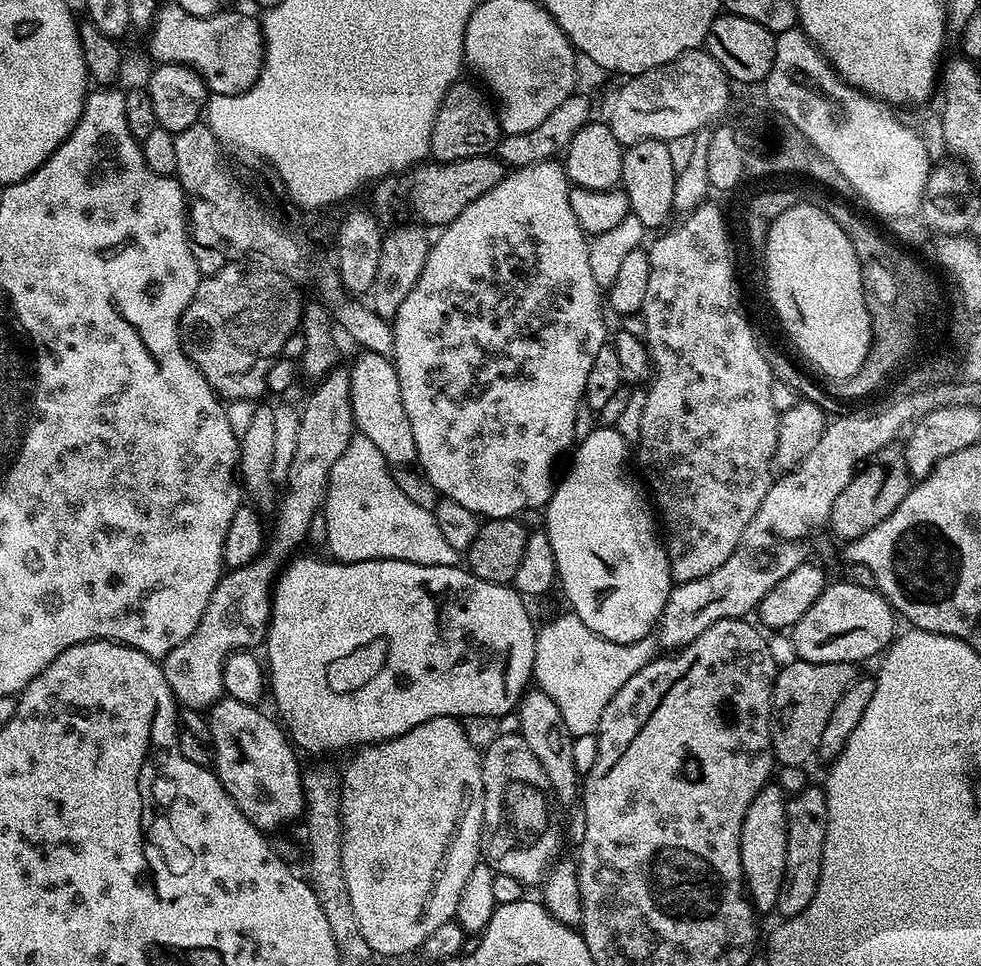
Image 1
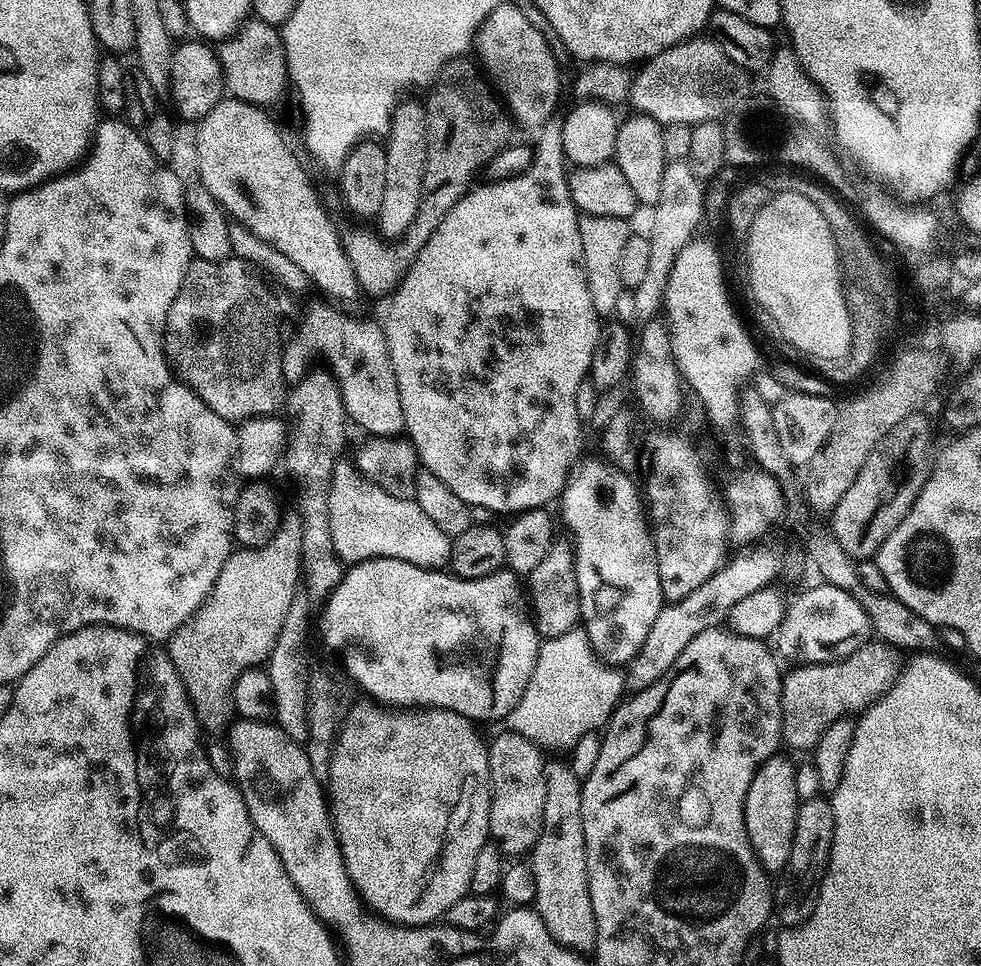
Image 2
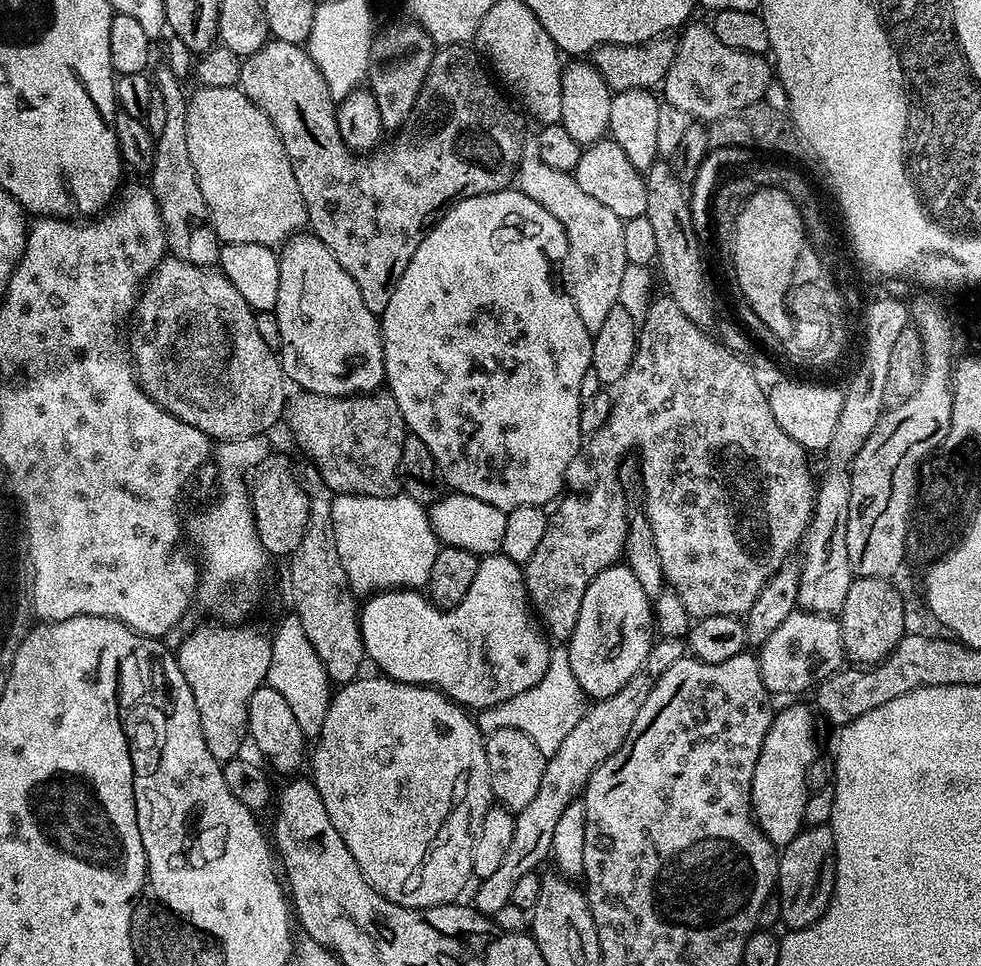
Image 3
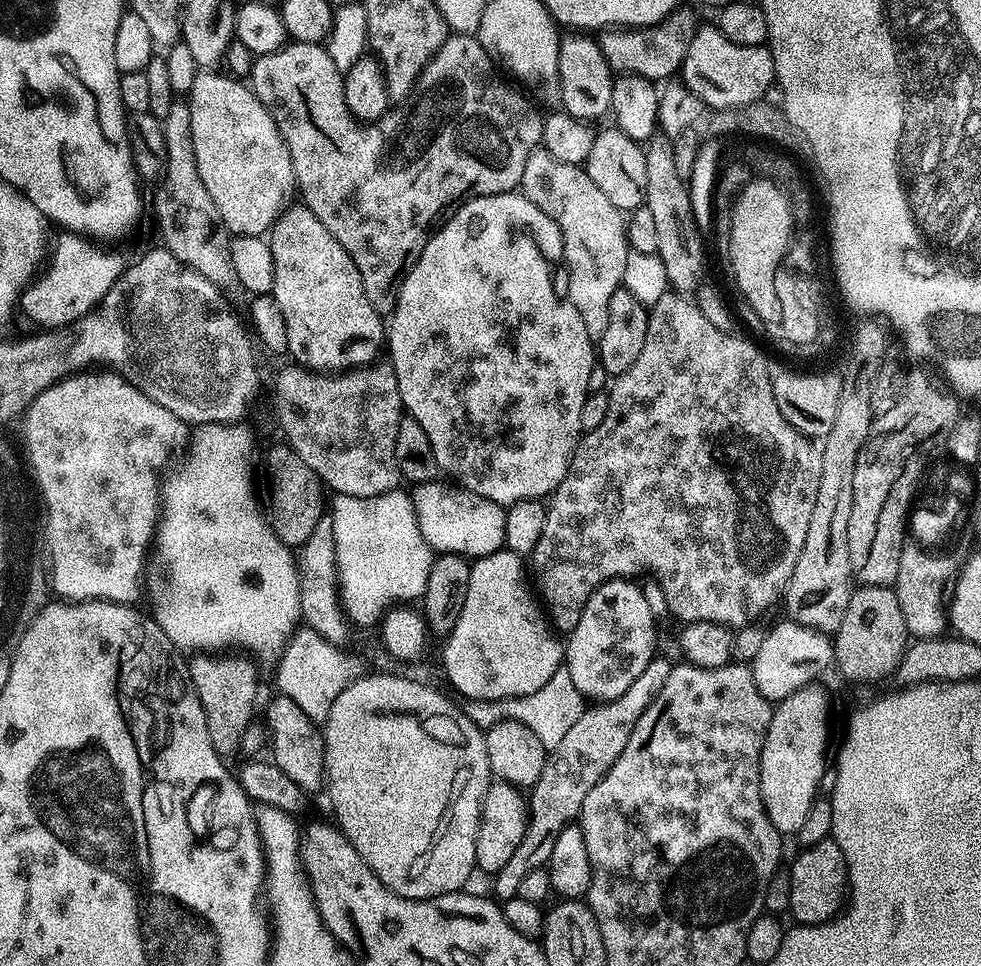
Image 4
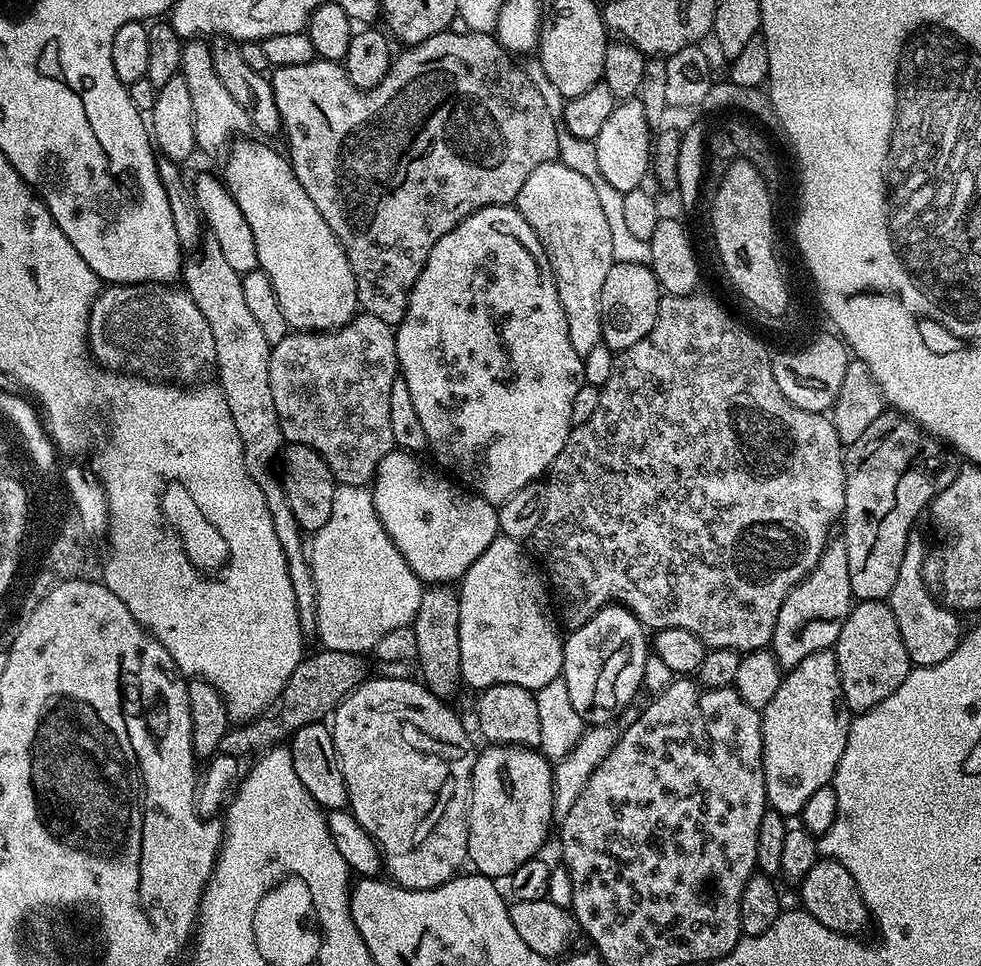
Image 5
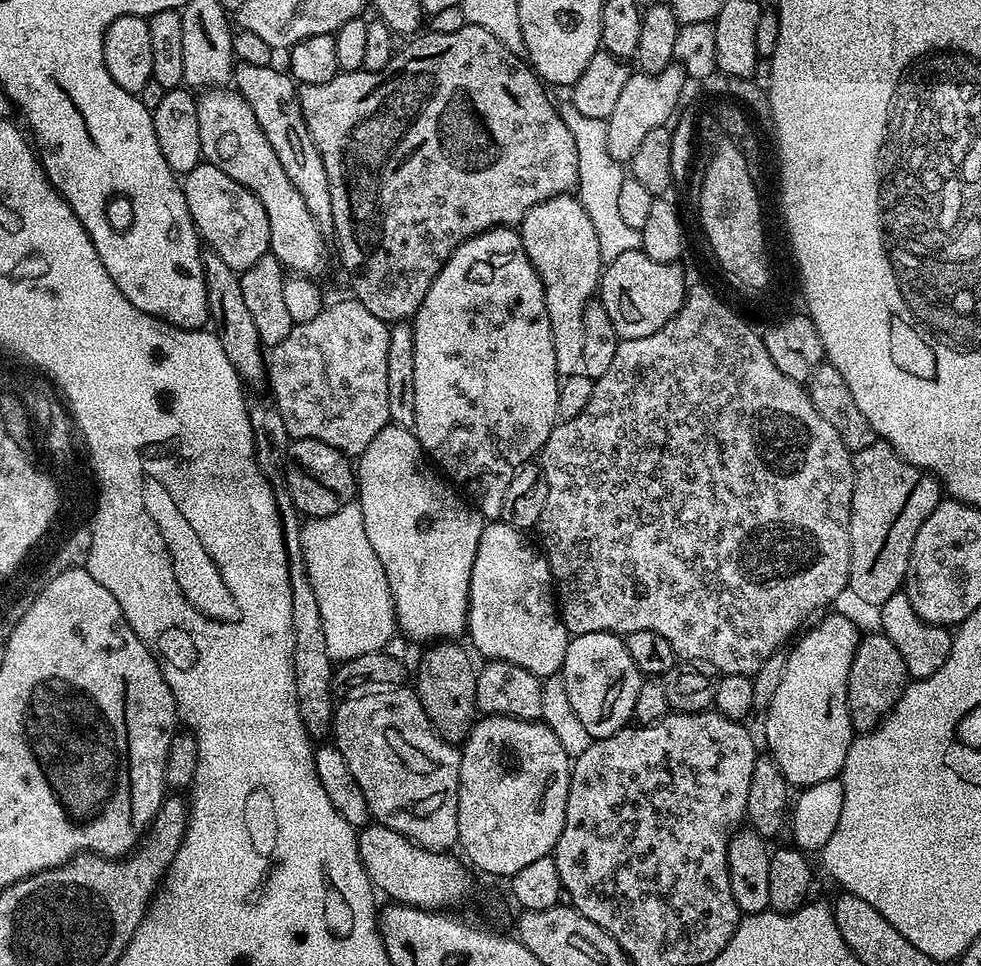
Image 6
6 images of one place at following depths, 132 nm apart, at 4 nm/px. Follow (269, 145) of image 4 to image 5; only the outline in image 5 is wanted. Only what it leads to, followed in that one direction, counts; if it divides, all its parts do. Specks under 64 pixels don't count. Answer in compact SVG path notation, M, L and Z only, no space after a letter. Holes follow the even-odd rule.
M193 38L180 49L179 75L186 78L186 86L190 90L190 102L194 105L194 130L196 131L196 146L202 153L216 152L227 149L233 138L249 131L248 115L238 102L234 102L230 90L222 86L222 78L214 71L214 58L210 58L210 47L203 44L203 39Z

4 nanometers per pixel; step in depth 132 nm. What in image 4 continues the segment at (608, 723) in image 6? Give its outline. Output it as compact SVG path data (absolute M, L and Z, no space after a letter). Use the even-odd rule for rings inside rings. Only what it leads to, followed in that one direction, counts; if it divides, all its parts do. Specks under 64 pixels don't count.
M631 579L608 580L601 588L597 588L586 602L582 614L578 618L578 626L566 640L566 667L570 670L570 678L574 678L574 686L589 701L603 702L618 698L622 690L627 690L630 682L646 670L646 666L654 658L652 652L656 648L656 620L652 617L652 608L648 600L635 588Z

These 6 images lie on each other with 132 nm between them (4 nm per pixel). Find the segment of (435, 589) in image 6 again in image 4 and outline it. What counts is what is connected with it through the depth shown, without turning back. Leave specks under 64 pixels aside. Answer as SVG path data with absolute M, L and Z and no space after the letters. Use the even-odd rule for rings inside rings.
M439 479L427 480L424 484L415 485L410 492L412 505L418 518L418 526L422 530L422 538L426 538L426 542L432 547L433 553L453 552L459 556L479 558L489 556L492 552L501 551L504 548L505 509L501 505L490 502L490 498L482 498L482 494L474 494L455 483L440 483Z

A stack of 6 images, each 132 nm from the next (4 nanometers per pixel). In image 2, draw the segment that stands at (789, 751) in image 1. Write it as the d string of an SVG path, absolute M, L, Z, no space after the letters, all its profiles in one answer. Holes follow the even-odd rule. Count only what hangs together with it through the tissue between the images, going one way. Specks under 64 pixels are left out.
M882 640L863 644L854 654L829 664L801 664L782 680L782 737L792 748L815 749L826 726L836 720L855 717L887 694L901 676L901 649L892 648Z

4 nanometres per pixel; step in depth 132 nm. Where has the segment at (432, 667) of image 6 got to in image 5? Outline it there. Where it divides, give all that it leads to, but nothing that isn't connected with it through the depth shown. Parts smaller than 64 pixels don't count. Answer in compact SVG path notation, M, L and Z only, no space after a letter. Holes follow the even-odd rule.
M441 582L425 587L418 614L412 619L410 633L416 643L416 660L420 663L419 679L435 696L449 698L462 688L460 667L460 592Z

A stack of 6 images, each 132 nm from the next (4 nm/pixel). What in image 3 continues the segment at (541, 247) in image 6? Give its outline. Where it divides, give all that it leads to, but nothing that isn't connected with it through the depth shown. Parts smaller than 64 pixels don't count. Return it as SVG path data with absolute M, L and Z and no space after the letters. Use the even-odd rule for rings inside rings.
M525 135L520 166L518 169L518 188L534 198L546 210L550 210L564 228L568 239L568 285L572 300L576 303L578 316L588 332L595 333L602 326L602 321L617 308L623 271L629 266L622 239L624 221L614 214L598 198L586 194L578 186L575 175L571 172L554 170L542 162L536 136Z

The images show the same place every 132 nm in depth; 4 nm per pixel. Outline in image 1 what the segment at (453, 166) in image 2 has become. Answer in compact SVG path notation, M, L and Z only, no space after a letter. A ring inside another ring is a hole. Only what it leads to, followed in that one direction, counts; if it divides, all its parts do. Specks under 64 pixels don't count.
M465 82L453 83L452 88L442 98L442 106L436 112L432 127L433 161L449 164L452 160L465 160L471 156L487 156L497 151L502 139L500 117L490 105L484 101L485 93Z

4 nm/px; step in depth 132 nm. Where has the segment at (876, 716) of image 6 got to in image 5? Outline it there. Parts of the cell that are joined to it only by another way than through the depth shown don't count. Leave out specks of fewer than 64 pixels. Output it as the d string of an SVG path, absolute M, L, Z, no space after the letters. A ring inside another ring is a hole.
M862 600L853 603L846 622L842 622L842 630L836 639L834 651L844 701L849 713L852 714L869 712L874 706L878 706L878 702L890 698L890 694L894 694L894 690L898 690L898 686L906 682L909 672L914 667L906 654L906 646L902 646L902 634L898 634L898 622L894 622L894 614L883 600Z

